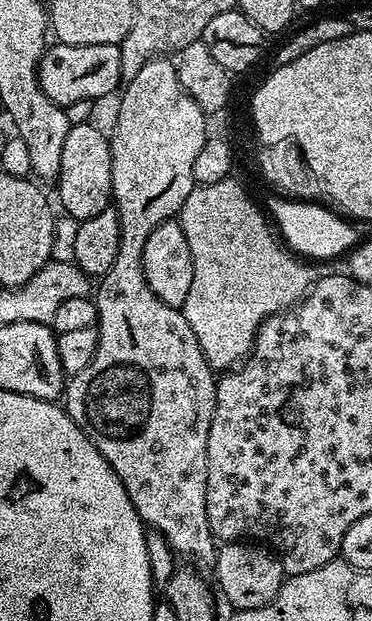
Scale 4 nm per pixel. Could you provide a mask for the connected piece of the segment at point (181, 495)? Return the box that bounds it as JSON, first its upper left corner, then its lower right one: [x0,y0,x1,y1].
[66,59,218,567]

